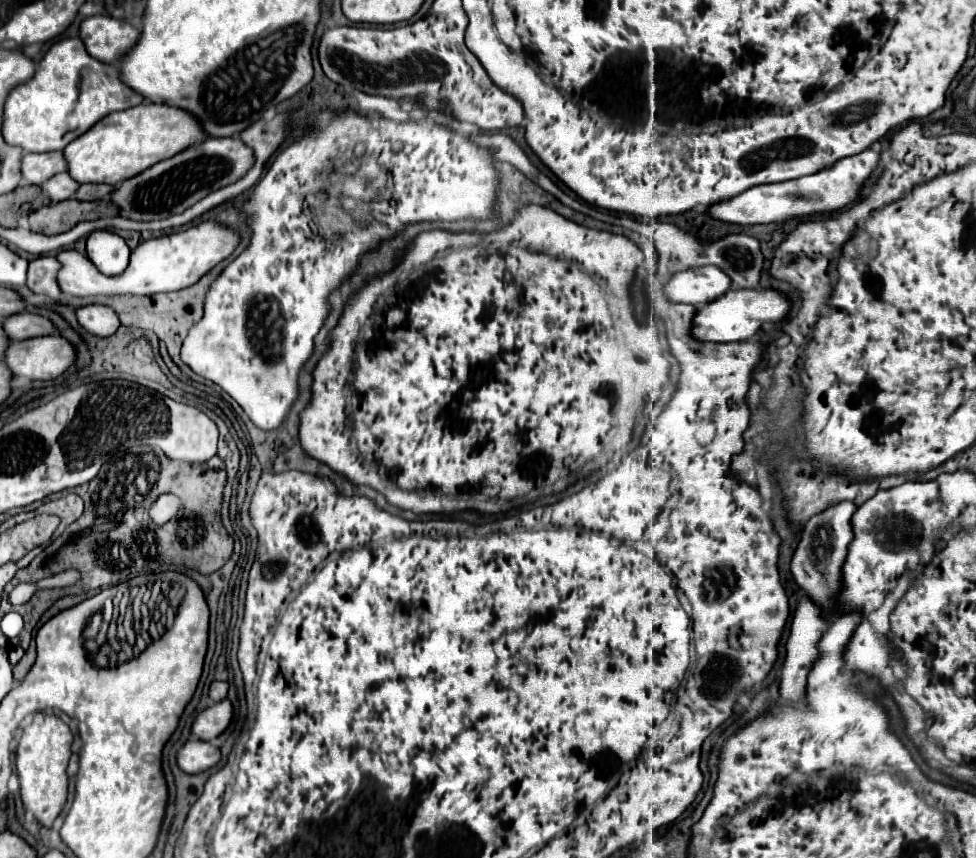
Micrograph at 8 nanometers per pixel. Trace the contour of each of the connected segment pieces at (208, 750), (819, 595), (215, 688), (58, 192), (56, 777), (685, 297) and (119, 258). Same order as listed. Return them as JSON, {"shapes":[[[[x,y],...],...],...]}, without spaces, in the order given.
{"shapes":[[[[190,739],[180,751],[178,751],[178,765],[186,773],[202,773],[214,767],[220,761],[220,749],[212,743]]],[[[842,501],[842,503],[836,503],[836,505],[820,511],[820,515],[812,515],[808,519],[808,523],[804,525],[802,539],[792,557],[790,569],[792,569],[796,583],[802,587],[802,591],[806,595],[814,597],[814,601],[818,601],[826,609],[834,605],[834,595],[840,589],[840,571],[842,571],[844,559],[846,559],[848,543],[854,537],[852,525],[850,525],[854,511],[856,511],[854,503]]],[[[212,681],[210,685],[210,699],[222,701],[228,695],[228,683],[226,681]]],[[[68,171],[64,173],[58,173],[54,175],[50,181],[46,181],[42,185],[42,193],[46,197],[52,199],[52,203],[58,203],[58,201],[64,201],[64,199],[72,199],[76,189],[80,187],[80,183],[76,183]]],[[[38,713],[30,727],[24,727],[20,745],[16,749],[16,769],[20,777],[22,801],[38,821],[42,817],[44,827],[52,827],[54,819],[60,815],[68,797],[66,769],[72,755],[72,741],[74,741],[72,731],[60,717]]],[[[698,267],[676,273],[666,285],[666,297],[672,303],[690,303],[702,307],[732,287],[732,279],[726,277],[718,267]]],[[[110,231],[90,233],[86,241],[86,251],[90,261],[104,275],[120,275],[126,269],[130,257],[130,249],[124,239]]]]}

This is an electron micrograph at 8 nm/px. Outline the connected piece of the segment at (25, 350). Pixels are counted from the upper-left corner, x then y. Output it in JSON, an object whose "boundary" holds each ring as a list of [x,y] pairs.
{"boundary":[[[48,335],[12,341],[6,353],[6,363],[16,377],[56,379],[76,361],[76,357],[78,353],[72,343],[60,335]]]}

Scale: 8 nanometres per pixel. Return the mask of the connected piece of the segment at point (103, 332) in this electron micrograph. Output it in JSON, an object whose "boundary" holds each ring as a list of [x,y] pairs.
{"boundary":[[[86,305],[78,309],[78,321],[84,329],[88,329],[94,335],[110,337],[118,331],[120,319],[116,317],[116,311],[106,305]]]}

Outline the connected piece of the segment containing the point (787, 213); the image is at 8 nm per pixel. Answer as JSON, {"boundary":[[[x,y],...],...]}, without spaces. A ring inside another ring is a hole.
{"boundary":[[[866,149],[860,155],[840,159],[830,169],[824,169],[808,177],[798,177],[796,181],[784,181],[776,185],[758,185],[736,195],[734,199],[712,205],[710,215],[720,221],[738,223],[738,225],[766,225],[766,223],[780,223],[780,221],[802,217],[802,215],[838,211],[860,199],[864,183],[876,169],[878,159],[880,159],[878,153],[874,153],[872,149]]]}

